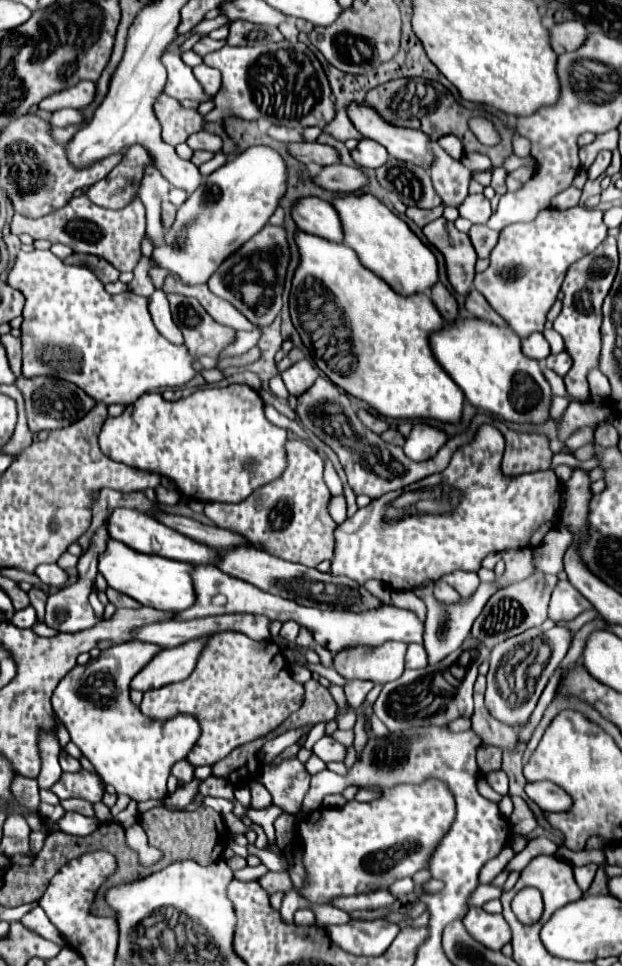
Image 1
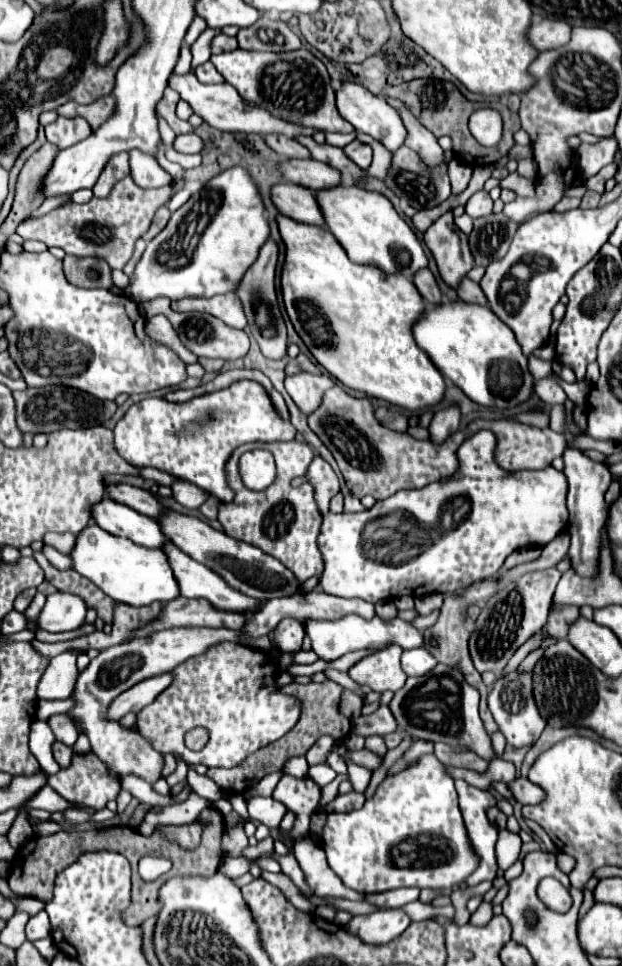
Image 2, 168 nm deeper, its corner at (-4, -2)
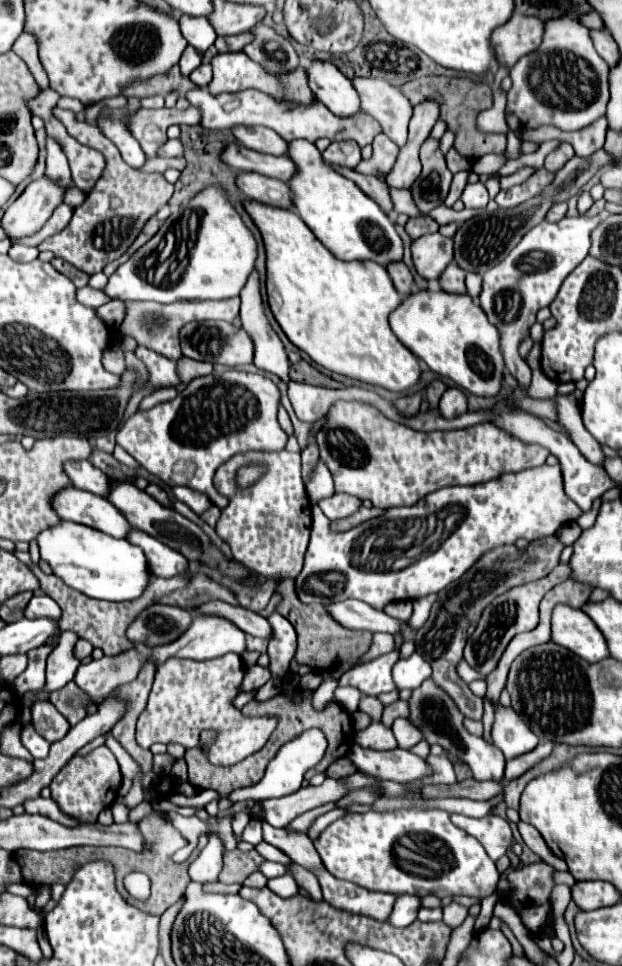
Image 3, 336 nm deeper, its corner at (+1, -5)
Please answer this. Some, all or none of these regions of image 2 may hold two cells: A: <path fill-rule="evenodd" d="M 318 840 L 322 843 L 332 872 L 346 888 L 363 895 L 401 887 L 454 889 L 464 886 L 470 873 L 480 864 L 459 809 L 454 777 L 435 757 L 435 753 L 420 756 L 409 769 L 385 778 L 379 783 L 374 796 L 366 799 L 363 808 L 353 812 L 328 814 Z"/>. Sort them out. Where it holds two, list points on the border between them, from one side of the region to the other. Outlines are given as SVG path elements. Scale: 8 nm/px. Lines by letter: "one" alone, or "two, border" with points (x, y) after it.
A: one

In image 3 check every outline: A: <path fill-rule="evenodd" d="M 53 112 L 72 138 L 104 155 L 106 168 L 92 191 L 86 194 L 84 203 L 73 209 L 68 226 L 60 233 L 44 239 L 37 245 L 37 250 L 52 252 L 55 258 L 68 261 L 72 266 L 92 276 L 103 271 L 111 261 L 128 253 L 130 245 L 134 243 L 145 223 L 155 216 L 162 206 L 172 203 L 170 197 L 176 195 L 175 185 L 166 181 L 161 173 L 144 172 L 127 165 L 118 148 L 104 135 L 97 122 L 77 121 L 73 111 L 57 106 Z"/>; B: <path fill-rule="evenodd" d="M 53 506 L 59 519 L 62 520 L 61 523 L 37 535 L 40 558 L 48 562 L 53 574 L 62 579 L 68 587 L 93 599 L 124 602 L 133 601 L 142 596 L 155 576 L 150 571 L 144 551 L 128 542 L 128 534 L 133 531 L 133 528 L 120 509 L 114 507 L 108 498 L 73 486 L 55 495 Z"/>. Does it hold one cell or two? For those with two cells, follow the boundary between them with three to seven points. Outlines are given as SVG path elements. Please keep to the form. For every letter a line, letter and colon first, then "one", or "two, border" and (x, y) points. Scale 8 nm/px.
A: one
B: two, border (62, 521), (72, 520), (86, 524), (111, 536), (127, 540)

